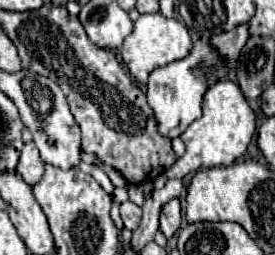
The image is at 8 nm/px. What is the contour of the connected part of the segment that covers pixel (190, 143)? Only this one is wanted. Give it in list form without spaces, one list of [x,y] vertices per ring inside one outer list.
[[[223,80],[211,86],[203,98],[203,116],[195,120],[183,134],[181,140],[187,146],[187,152],[177,158],[177,162],[165,172],[169,178],[183,178],[189,172],[213,166],[231,166],[239,156],[243,156],[255,136],[255,112],[249,106],[247,98],[243,96],[241,88],[231,82]]]

